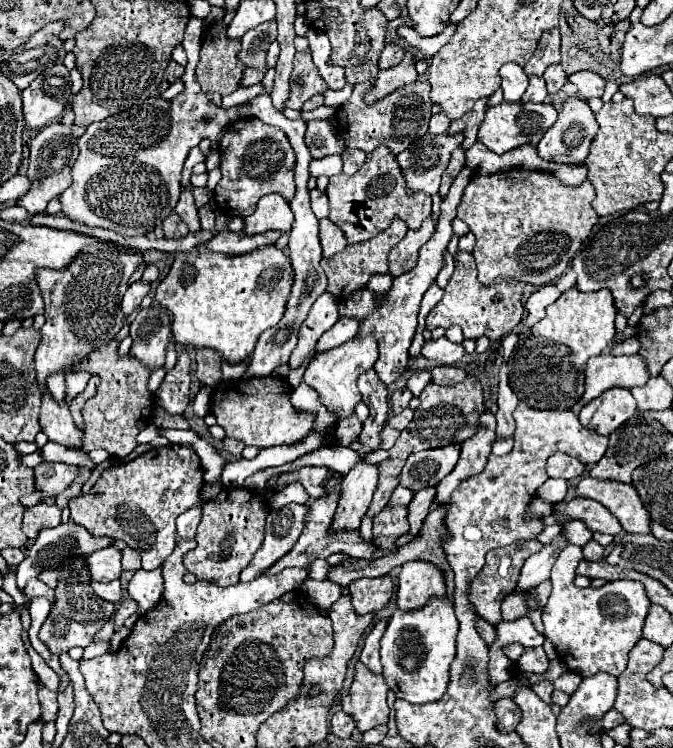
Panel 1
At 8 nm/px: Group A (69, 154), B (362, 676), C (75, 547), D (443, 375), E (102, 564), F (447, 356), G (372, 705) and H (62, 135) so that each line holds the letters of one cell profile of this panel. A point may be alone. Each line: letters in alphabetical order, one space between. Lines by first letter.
A H
B G
C
D
E
F

